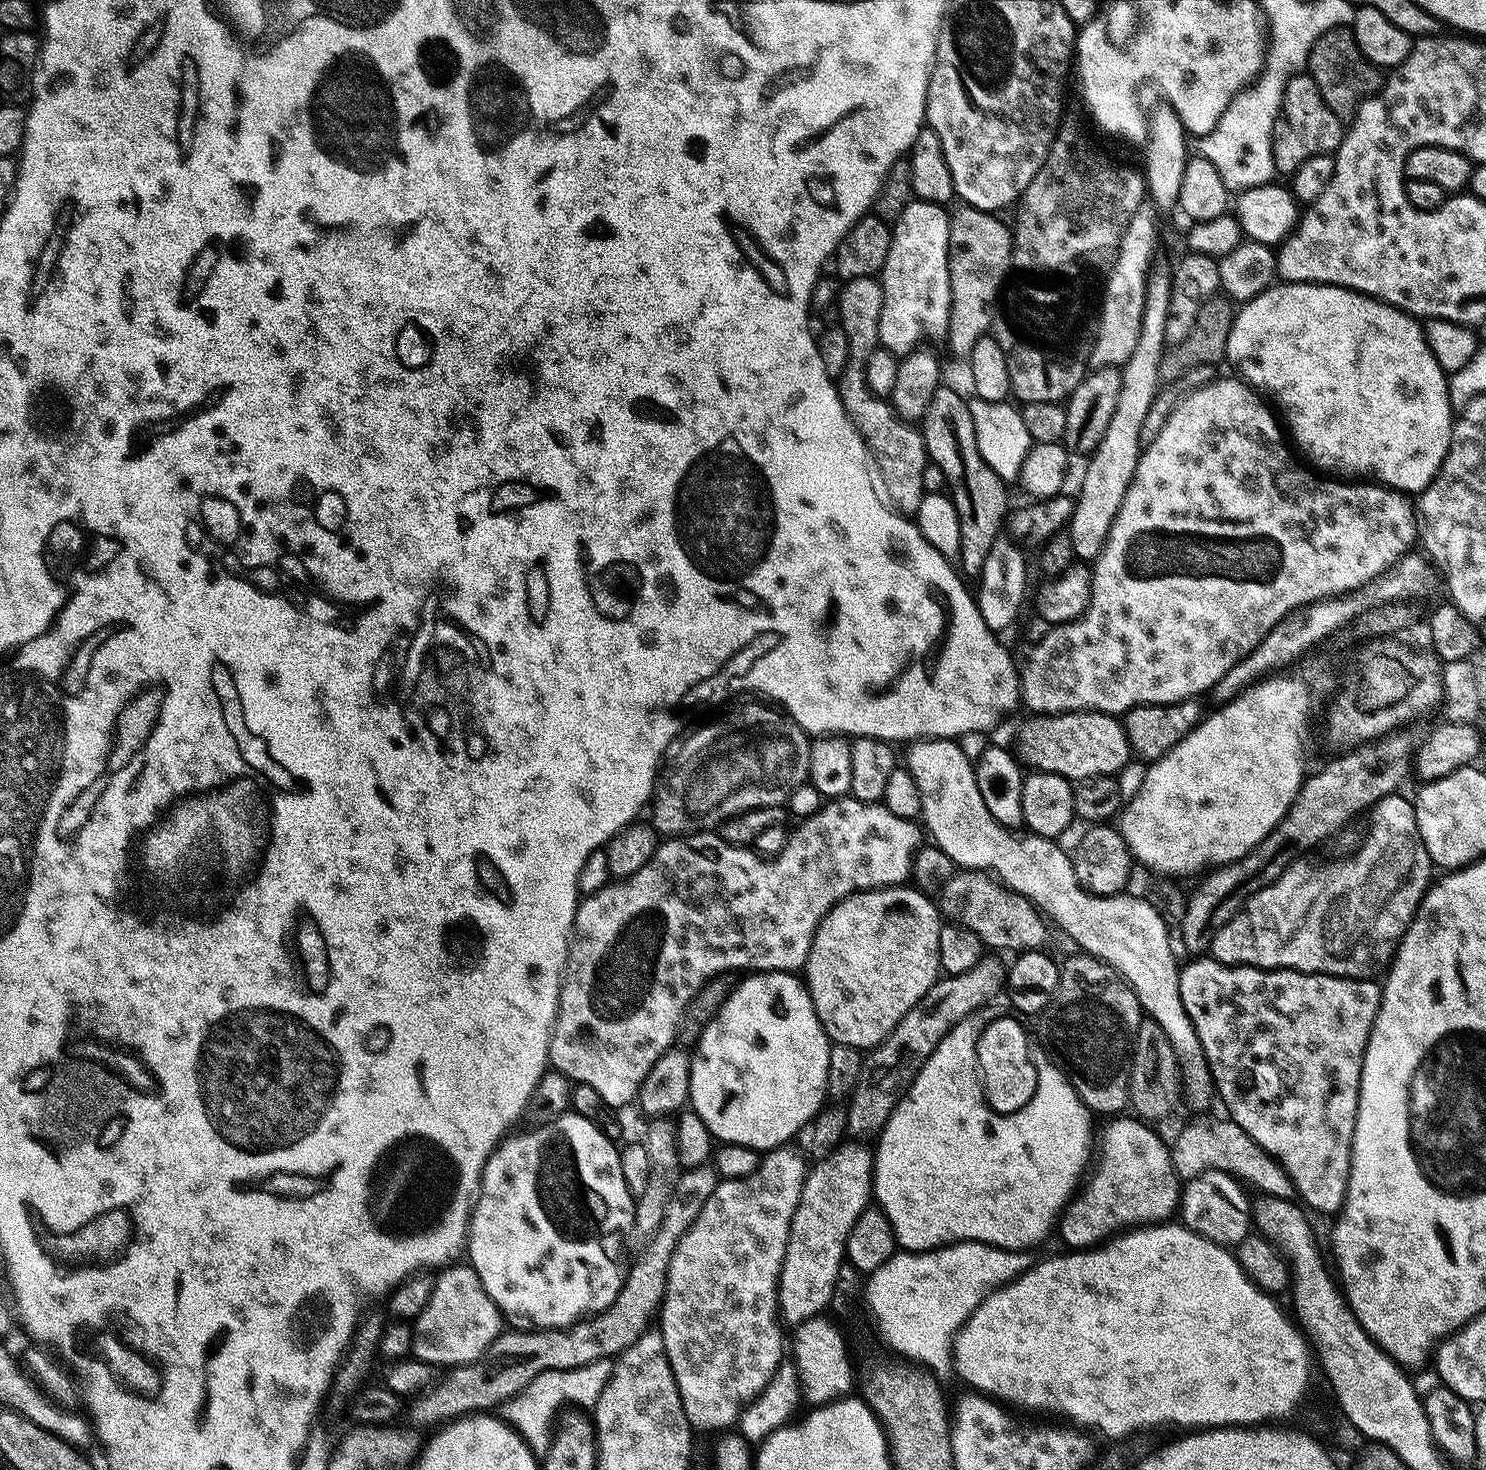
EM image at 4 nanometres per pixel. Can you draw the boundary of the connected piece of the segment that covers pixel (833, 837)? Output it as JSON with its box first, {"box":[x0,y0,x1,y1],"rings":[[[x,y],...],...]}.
{"box":[548,798,922,1110],"rings":[[[855,798],[830,800],[825,803],[818,814],[814,814],[808,820],[803,821],[799,827],[800,829],[789,838],[788,845],[781,850],[780,856],[774,857],[773,860],[763,860],[763,858],[756,853],[756,850],[753,850],[752,848],[735,848],[734,846],[730,846],[720,837],[720,835],[712,833],[711,836],[711,831],[708,830],[701,830],[695,834],[689,834],[679,838],[668,838],[657,847],[654,858],[649,864],[642,866],[642,870],[638,870],[638,874],[634,874],[630,879],[623,882],[612,882],[601,892],[594,893],[593,896],[587,897],[587,899],[581,903],[580,909],[576,912],[576,926],[572,933],[572,946],[568,949],[568,966],[562,977],[562,987],[560,989],[560,1015],[556,1018],[556,1027],[552,1033],[552,1045],[548,1051],[548,1059],[551,1067],[555,1069],[555,1071],[561,1072],[562,1075],[567,1076],[569,1080],[575,1082],[577,1085],[585,1084],[594,1090],[598,1090],[598,1094],[602,1094],[602,1098],[607,1102],[609,1109],[617,1110],[616,1108],[624,1108],[627,1104],[635,1105],[640,1095],[640,1090],[644,1087],[648,1075],[654,1070],[654,1066],[666,1053],[673,1051],[684,1022],[684,1014],[687,1012],[690,1002],[696,998],[696,995],[698,995],[699,992],[711,982],[711,980],[727,977],[729,975],[727,972],[744,972],[740,974],[763,974],[765,972],[786,972],[789,974],[803,973],[808,967],[810,950],[814,946],[814,938],[818,934],[818,930],[822,926],[824,919],[829,916],[829,914],[832,913],[842,901],[850,899],[858,892],[876,892],[879,888],[898,888],[907,885],[909,881],[913,879],[914,861],[922,847],[922,841],[920,841],[920,832],[922,836],[921,825],[910,820],[898,818],[898,814],[890,814],[890,810],[885,808],[883,803],[867,804],[866,802],[862,802]]]}

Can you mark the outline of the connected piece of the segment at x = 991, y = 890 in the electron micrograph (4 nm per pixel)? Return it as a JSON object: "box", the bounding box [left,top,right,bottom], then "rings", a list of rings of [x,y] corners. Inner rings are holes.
{"box":[938,871,1049,954],"rings":[[[957,871],[939,897],[938,907],[945,921],[978,934],[985,949],[997,948],[1000,952],[1023,954],[1049,947],[1047,945],[1049,925],[1036,905],[1031,904],[1026,897],[1018,895],[1017,892],[1009,891],[989,873]]]}

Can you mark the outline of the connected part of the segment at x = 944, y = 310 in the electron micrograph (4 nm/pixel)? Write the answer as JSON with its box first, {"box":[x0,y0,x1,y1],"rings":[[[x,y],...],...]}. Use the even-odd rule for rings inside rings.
{"box":[880,202,952,358],"rings":[[[914,202],[892,229],[890,258],[882,273],[884,305],[880,343],[897,358],[917,351],[923,340],[943,341],[948,335],[952,313],[951,225],[949,213],[941,205]]]}

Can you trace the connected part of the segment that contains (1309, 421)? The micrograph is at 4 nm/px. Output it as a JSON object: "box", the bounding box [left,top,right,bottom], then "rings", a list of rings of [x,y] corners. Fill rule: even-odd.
{"box":[1226,283,1454,494],"rings":[[[1281,283],[1279,286],[1269,288],[1256,299],[1245,303],[1235,313],[1226,360],[1228,364],[1232,363],[1236,367],[1235,375],[1239,379],[1255,388],[1275,405],[1294,444],[1294,439],[1296,439],[1295,447],[1298,452],[1298,447],[1300,447],[1299,455],[1313,469],[1329,477],[1343,478],[1348,482],[1375,482],[1385,488],[1395,488],[1397,492],[1422,494],[1436,480],[1441,466],[1446,462],[1452,445],[1454,423],[1454,409],[1448,393],[1450,376],[1442,370],[1438,358],[1434,358],[1434,350],[1428,344],[1425,325],[1417,317],[1409,316],[1407,312],[1384,304],[1381,300],[1363,296],[1361,292],[1351,292],[1348,288],[1331,288],[1329,284]]]}

